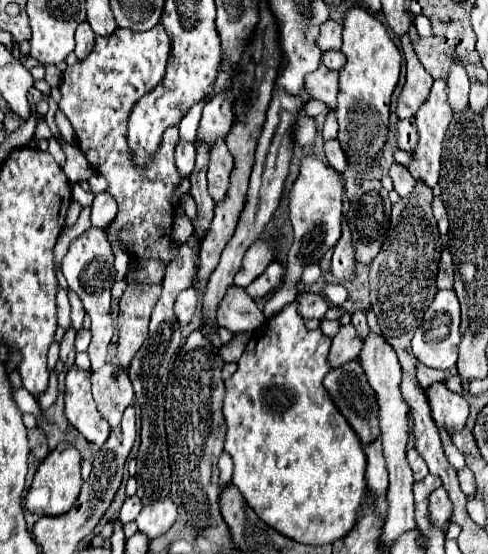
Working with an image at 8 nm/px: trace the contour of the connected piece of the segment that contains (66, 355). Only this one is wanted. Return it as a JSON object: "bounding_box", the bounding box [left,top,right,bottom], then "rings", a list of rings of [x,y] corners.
{"bounding_box":[59,326,77,368],"rings":[[[69,326],[69,328],[65,330],[63,340],[61,340],[61,352],[59,352],[59,358],[65,362],[65,368],[71,368],[73,362],[75,362],[75,346],[73,346],[75,334],[77,334],[77,330],[75,330],[73,326]]]}

